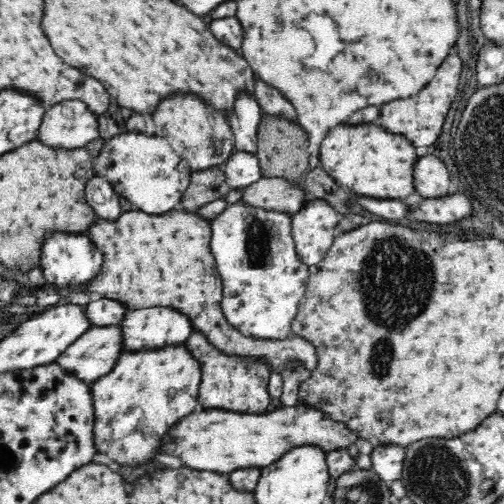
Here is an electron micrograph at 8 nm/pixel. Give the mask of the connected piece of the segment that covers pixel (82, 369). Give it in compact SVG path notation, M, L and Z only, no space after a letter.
M118 326L88 328L54 362L67 375L89 385L114 368L120 352Z

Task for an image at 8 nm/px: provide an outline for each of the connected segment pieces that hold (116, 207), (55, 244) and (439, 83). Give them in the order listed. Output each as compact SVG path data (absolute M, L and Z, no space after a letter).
M93 178L86 187L86 201L102 220L118 220L122 216L119 196L104 179Z
M66 234L66 236L56 236L54 240L50 240L50 244L46 244L42 256L42 269L45 272L47 282L55 287L60 287L65 291L74 290L76 288L86 288L96 278L96 274L104 268L103 250L97 247L88 234Z
M446 56L434 78L414 96L406 100L392 100L380 108L380 126L394 135L403 135L418 148L430 146L438 140L451 102L456 96L462 61L458 56Z

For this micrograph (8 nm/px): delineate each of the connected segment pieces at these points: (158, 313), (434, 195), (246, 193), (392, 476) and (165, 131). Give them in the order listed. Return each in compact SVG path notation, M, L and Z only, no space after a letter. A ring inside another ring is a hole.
M146 308L128 312L120 324L126 352L158 350L182 345L190 336L190 322L172 308Z
M428 154L421 160L417 166L418 174L415 175L415 178L418 178L418 194L425 200L442 200L452 196L454 188L450 184L450 174L444 162Z
M264 177L242 190L240 204L244 208L294 214L304 206L304 192L299 186L291 186L286 179Z
M396 445L375 447L369 454L372 469L386 483L400 480L403 475L406 449Z
M186 95L184 98L166 99L165 102L166 104L162 103L160 110L156 114L152 114L155 122L155 135L166 137L179 158L187 161L192 172L209 171L213 167L220 168L230 160L236 151L233 146L234 137L230 130L228 118L210 110L210 107L206 107L198 99L190 98L190 95Z

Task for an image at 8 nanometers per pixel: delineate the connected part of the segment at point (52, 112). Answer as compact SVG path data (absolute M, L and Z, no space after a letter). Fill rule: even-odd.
M67 100L44 112L36 140L52 151L74 151L98 137L97 115L77 100Z

